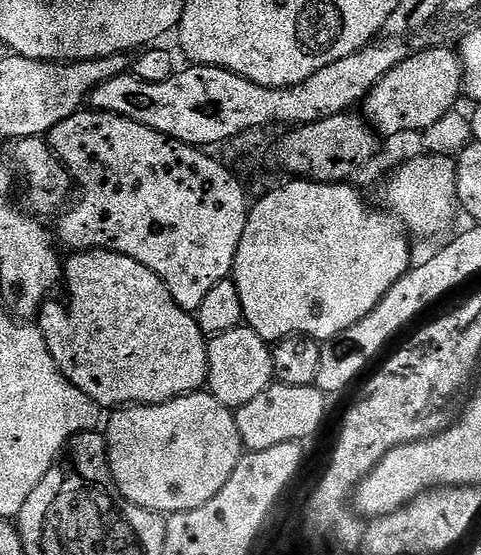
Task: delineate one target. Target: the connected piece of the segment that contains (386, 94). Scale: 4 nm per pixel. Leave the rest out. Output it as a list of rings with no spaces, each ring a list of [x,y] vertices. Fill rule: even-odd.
[[[434,46],[431,50],[422,50],[411,53],[408,60],[396,64],[388,76],[380,80],[361,103],[360,110],[364,115],[371,130],[379,135],[394,138],[397,134],[414,134],[432,127],[441,117],[453,111],[459,104],[458,97],[461,99],[464,94],[464,75],[462,72],[462,62],[453,49],[445,50],[442,46]]]

